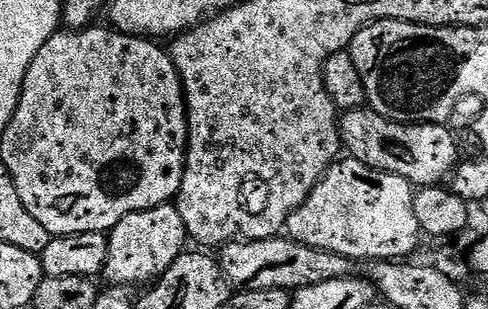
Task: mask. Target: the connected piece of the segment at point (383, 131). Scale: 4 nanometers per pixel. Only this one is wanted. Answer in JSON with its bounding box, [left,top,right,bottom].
[337,110,461,186]

